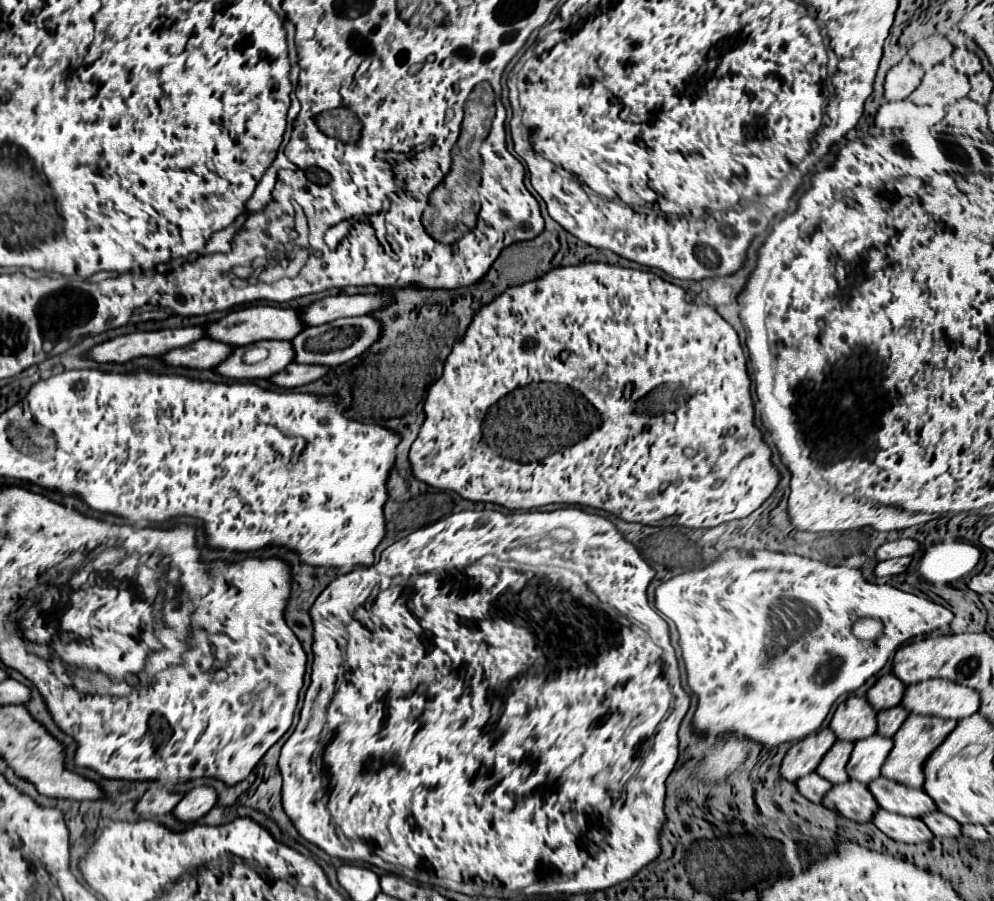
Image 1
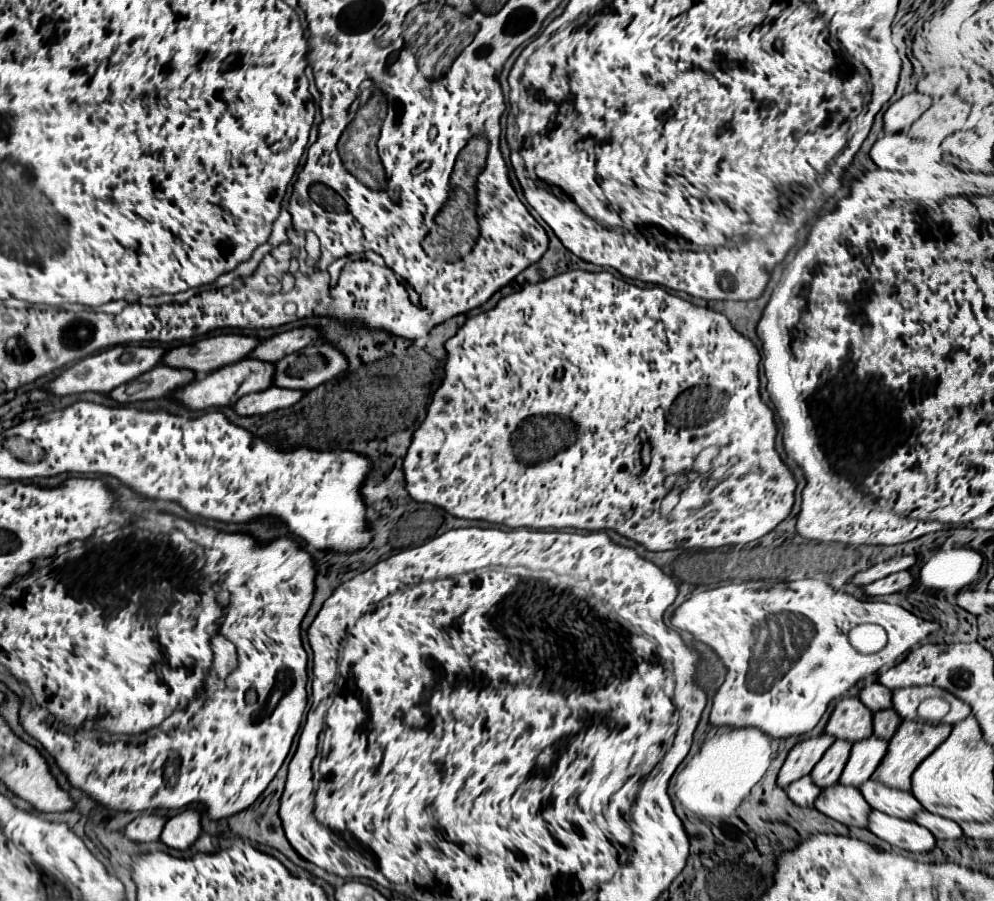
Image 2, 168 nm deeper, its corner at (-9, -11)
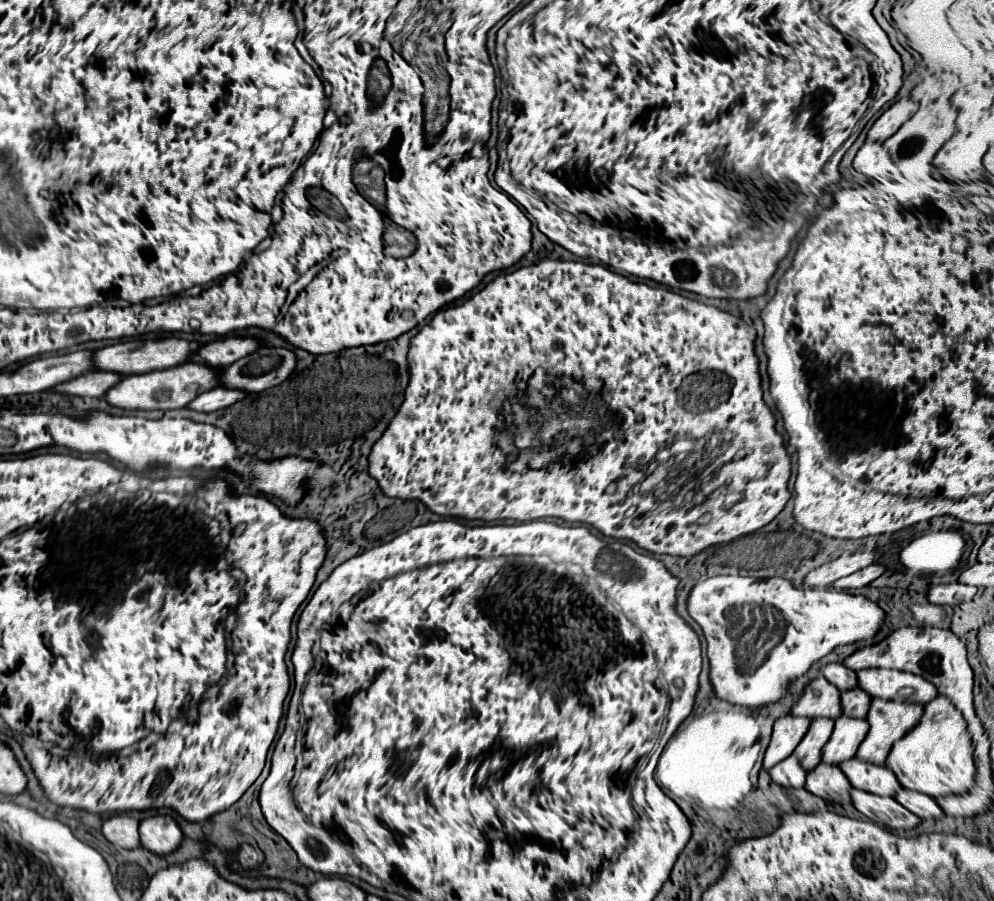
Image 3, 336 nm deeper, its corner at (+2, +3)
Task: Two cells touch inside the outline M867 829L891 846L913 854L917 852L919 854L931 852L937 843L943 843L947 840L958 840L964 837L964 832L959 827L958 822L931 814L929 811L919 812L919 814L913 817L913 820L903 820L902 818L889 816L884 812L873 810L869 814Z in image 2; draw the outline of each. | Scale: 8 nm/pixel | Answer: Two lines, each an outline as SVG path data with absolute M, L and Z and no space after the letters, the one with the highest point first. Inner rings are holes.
M877 810L869 814L867 829L891 846L919 854L931 852L937 841L929 830L913 820L903 820Z
M929 811L919 812L913 817L913 821L923 826L924 829L929 830L937 843L943 843L947 840L958 840L964 837L964 832L959 827L958 822L931 814Z

